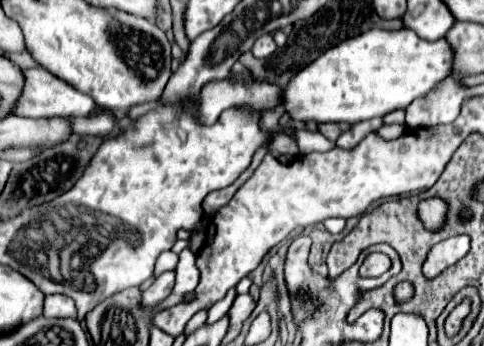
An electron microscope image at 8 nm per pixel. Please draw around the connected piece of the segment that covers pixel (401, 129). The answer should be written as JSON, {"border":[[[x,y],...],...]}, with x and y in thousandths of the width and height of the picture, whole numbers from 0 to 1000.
{"border":[[[833,353],[833,358],[804,358],[804,364],[787,364],[783,376],[779,376],[779,387],[787,393],[787,399],[800,399],[800,405],[812,405],[812,399],[824,399],[829,387],[837,387],[837,382],[845,382],[845,364]]]}

